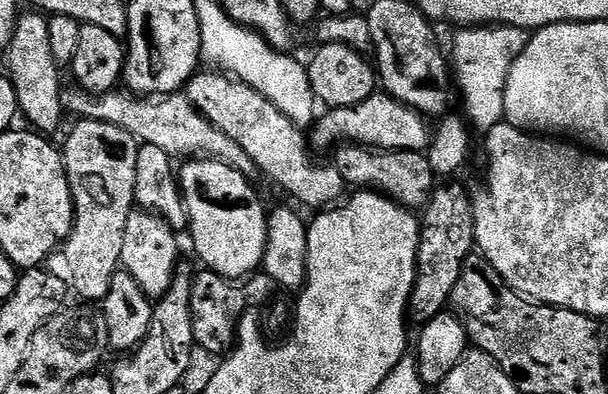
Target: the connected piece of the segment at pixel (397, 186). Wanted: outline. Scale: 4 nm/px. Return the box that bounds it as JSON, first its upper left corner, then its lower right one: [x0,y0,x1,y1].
[334,143,438,209]

